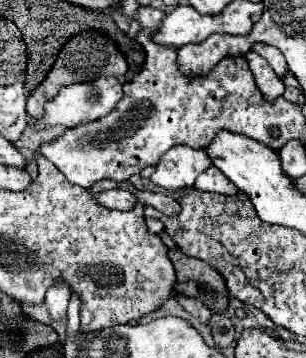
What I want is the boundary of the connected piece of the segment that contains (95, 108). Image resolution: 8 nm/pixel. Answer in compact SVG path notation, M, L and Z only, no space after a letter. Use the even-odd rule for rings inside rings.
M97 78L93 82L83 82L83 84L71 84L61 88L61 92L45 104L45 118L41 120L33 120L33 124L37 128L45 128L47 124L59 124L63 128L73 128L91 120L97 120L105 114L111 112L111 108L123 98L123 90L121 90L121 82L117 78Z

